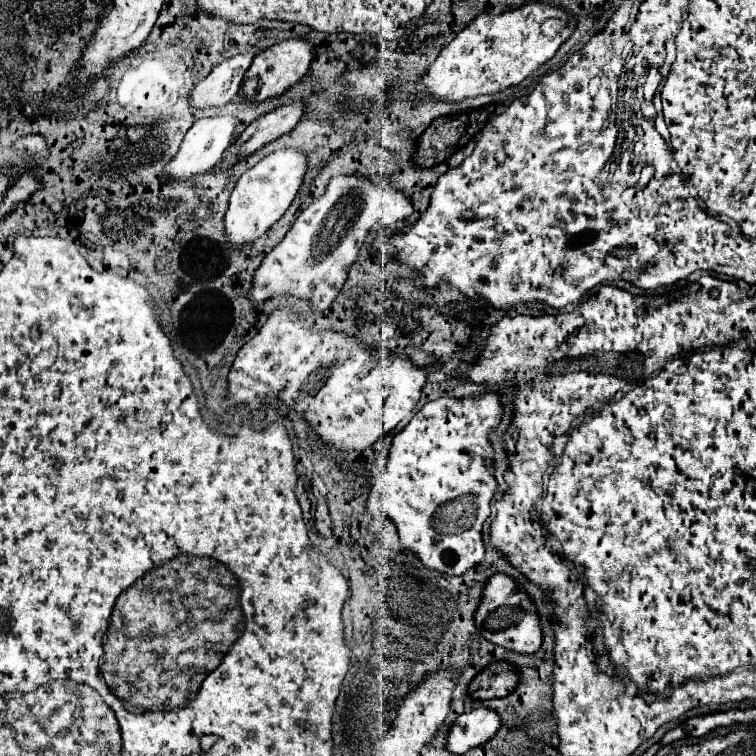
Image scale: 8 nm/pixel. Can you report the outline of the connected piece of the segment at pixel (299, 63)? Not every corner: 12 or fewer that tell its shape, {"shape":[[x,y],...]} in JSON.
{"shape":[[279,41],[253,59],[245,79],[261,87],[249,101],[281,95],[309,71],[315,45]]}

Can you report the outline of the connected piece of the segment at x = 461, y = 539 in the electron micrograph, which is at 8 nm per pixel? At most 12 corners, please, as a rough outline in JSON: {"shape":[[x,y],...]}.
{"shape":[[501,395],[441,397],[395,435],[367,501],[403,549],[485,557]]}

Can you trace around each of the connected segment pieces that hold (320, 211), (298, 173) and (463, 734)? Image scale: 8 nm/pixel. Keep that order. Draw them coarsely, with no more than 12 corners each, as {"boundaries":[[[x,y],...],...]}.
{"boundaries":[[[331,177],[255,271],[251,301],[341,293],[375,225],[413,213],[395,185]],[[277,149],[229,199],[231,245],[259,239],[293,203],[307,155]],[[491,707],[457,717],[447,749],[465,753],[487,743],[501,717]]]}

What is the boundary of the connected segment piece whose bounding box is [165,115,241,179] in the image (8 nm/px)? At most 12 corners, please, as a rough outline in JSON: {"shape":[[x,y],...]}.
{"shape":[[239,117],[197,119],[165,167],[173,179],[213,169]]}

